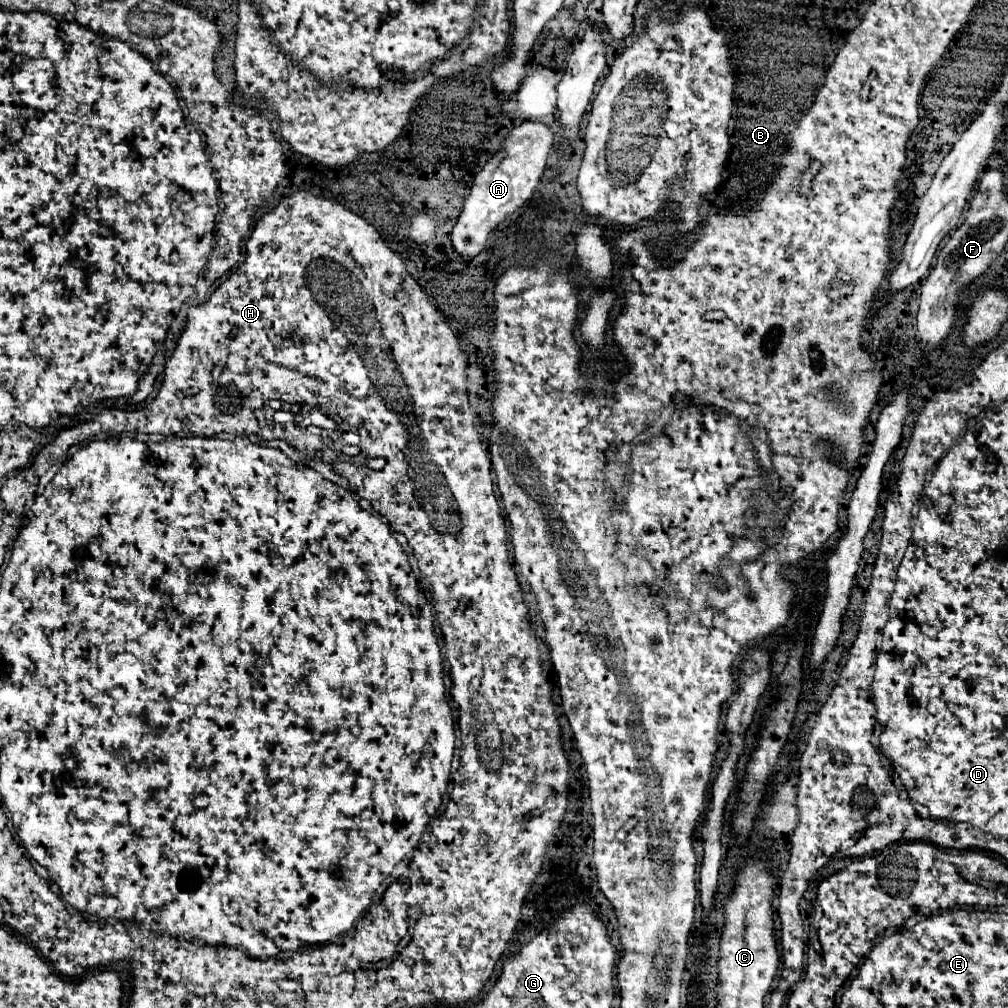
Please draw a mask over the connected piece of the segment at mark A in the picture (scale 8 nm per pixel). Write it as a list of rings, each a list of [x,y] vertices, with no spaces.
[[[523,122],[513,128],[503,142],[503,150],[493,156],[485,168],[475,176],[471,194],[463,204],[463,210],[457,218],[457,224],[451,232],[451,244],[455,250],[455,258],[463,264],[469,264],[475,256],[479,256],[485,246],[489,234],[517,208],[521,208],[533,194],[539,178],[543,176],[549,154],[553,152],[555,132],[553,128],[539,122]]]

